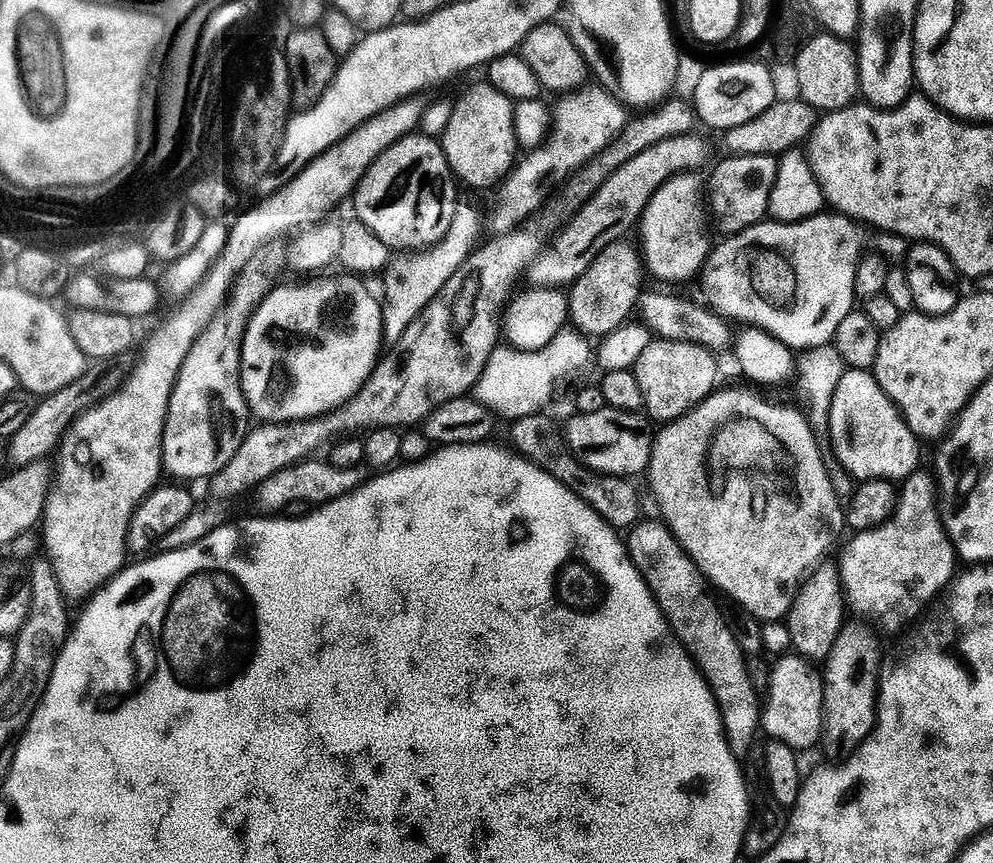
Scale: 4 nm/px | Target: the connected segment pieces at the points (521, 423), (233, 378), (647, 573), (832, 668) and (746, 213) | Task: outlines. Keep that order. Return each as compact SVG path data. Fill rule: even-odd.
M550 415L526 416L515 421L511 425L512 440L515 451L523 456L525 460L531 460L539 468L551 474L555 480L562 482L567 488L572 489L576 495L591 504L596 513L608 521L617 530L628 530L641 519L640 500L636 497L636 488L631 479L628 478L605 478L599 472L581 466L576 457L572 455L565 437L556 440L556 436L548 436L548 440L540 440L540 428L556 430L557 421ZM640 516L640 517L639 517Z
M209 329L207 332L204 332L203 335L200 336L199 340L197 340L195 346L192 348L192 352L187 355L186 362L183 364L183 370L179 372L179 378L176 379L176 386L175 390L172 392L171 396L171 402L168 404L168 414L167 414L167 422L164 424L164 438L163 438L163 458L161 460L163 469L165 470L165 473L168 475L168 473L176 478L180 478L182 482L188 482L184 480L200 480L203 478L203 480L209 480L211 477L216 475L217 473L220 473L221 470L223 470L224 467L234 458L236 452L238 452L241 444L243 444L244 439L246 435L248 435L250 431L250 424L248 424L248 420L250 421L250 413L248 410L247 400L244 397L243 388L240 385L240 365L242 363L242 353L243 353L243 337L239 334L226 334L224 332L216 332L217 329Z
M663 522L644 523L637 523L627 533L628 557L648 583L672 633L684 645L685 652L692 657L693 664L708 683L708 689L720 707L720 720L724 723L730 750L737 758L744 758L751 750L756 735L762 732L762 700L751 684L745 649L736 641L727 618L720 613L712 597L713 589L700 573L700 567L691 560L668 525Z
M867 623L841 627L830 654L823 661L824 734L832 752L848 754L860 747L876 726L876 705L880 687L880 644Z
M737 156L727 157L712 172L708 184L706 180L706 200L710 212L716 215L724 234L744 232L753 224L761 223L768 216L770 194L774 190L776 175L780 169L777 157L771 156Z

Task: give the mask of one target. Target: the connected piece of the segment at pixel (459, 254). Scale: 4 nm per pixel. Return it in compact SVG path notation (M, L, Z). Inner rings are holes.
M458 210L447 234L429 249L417 252L395 253L384 273L384 296L382 295L381 316L382 338L385 343L400 341L409 326L419 317L425 307L439 294L441 288L459 271L477 247L477 238L482 232L482 218L472 210ZM480 224L480 226L479 226Z

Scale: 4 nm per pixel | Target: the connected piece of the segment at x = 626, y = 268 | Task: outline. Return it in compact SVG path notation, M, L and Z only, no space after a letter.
M617 242L601 252L596 261L570 288L570 320L575 331L585 337L605 338L629 323L628 315L637 311L646 277L641 253L628 242Z

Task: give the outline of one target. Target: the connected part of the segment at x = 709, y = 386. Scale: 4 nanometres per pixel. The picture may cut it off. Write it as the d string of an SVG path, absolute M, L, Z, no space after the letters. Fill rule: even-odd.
M652 338L634 367L642 408L659 422L677 420L697 408L717 391L716 360L712 352L698 344Z

